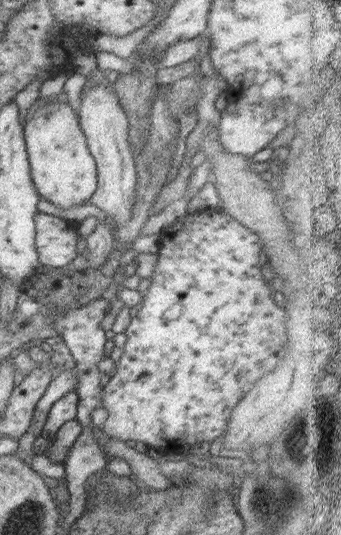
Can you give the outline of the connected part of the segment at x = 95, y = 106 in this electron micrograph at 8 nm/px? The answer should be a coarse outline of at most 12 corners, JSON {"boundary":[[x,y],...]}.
{"boundary":[[93,85],[78,121],[97,166],[89,203],[117,226],[137,189],[129,123],[119,97]]}

